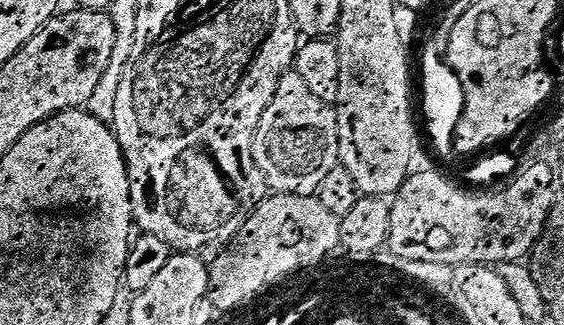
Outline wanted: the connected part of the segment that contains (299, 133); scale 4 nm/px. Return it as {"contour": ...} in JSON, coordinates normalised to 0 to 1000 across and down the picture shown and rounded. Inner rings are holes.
{"contour":[[[523,222],[502,228],[472,345],[465,345],[447,422],[443,498],[461,520],[477,588],[525,606],[559,600],[571,554],[603,508],[596,342],[557,295]]]}

